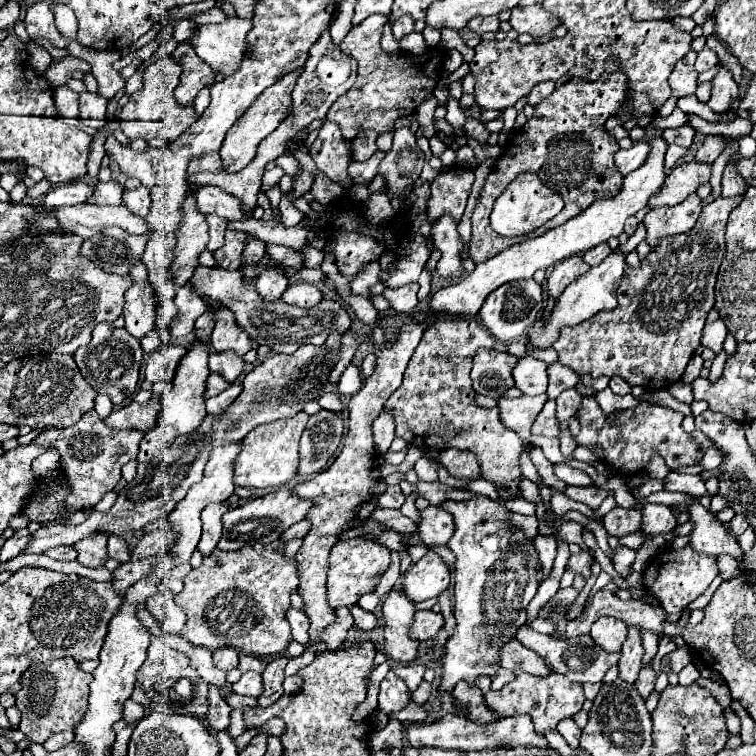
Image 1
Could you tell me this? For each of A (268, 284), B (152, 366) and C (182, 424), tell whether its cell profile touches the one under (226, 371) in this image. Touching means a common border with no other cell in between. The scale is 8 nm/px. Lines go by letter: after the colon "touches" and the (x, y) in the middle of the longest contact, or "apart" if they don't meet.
A: apart
B: apart
C: touches (208, 362)

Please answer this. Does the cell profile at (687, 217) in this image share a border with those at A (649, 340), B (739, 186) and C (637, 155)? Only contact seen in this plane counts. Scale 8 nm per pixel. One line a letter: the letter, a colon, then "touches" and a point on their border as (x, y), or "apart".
A: touches (679, 233)
B: apart
C: apart

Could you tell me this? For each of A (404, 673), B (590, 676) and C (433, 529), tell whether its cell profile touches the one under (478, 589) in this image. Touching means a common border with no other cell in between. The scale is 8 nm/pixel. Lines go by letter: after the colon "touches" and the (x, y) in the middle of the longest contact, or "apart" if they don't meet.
A: apart
B: touches (517, 629)
C: touches (452, 519)

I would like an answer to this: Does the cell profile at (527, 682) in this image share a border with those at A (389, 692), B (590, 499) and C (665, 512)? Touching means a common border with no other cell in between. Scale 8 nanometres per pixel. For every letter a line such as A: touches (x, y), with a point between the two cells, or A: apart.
A: apart
B: apart
C: apart

